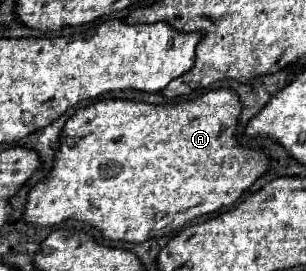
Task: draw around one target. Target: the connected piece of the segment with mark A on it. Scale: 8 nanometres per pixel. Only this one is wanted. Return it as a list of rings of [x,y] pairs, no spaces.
[[[228,88],[210,90],[210,92],[206,92],[204,96],[200,96],[196,100],[186,100],[186,102],[178,102],[178,104],[148,104],[148,102],[138,102],[138,100],[128,100],[128,98],[96,100],[94,104],[76,110],[76,114],[68,118],[68,122],[64,126],[64,136],[70,142],[60,142],[60,150],[56,154],[52,172],[30,190],[28,206],[26,206],[26,212],[24,212],[24,220],[34,224],[34,226],[54,226],[54,224],[60,224],[62,220],[76,218],[76,220],[84,220],[84,222],[100,228],[102,234],[108,240],[146,242],[150,238],[166,236],[166,234],[172,234],[172,232],[180,230],[178,226],[186,224],[188,220],[194,220],[198,216],[216,212],[222,206],[234,204],[242,196],[242,192],[246,188],[250,188],[270,166],[270,156],[262,148],[246,148],[246,146],[242,146],[238,142],[236,130],[238,130],[238,124],[240,124],[240,112],[242,112],[240,98],[238,98],[238,94],[234,90],[228,90]]]

